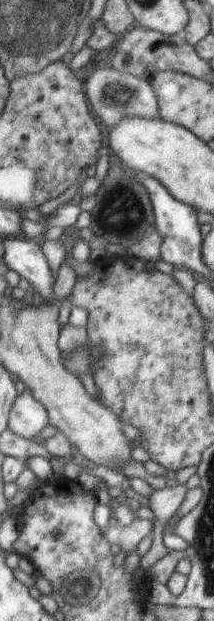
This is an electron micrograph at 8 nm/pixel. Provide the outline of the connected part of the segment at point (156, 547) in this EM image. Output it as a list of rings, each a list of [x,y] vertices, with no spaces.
[[[185,485],[166,486],[155,489],[148,497],[149,508],[154,516],[150,531],[151,546],[146,554],[139,558],[139,568],[143,570],[150,568],[157,560],[170,553],[171,550],[162,543],[162,532],[165,530],[167,520],[181,506],[186,490]]]

